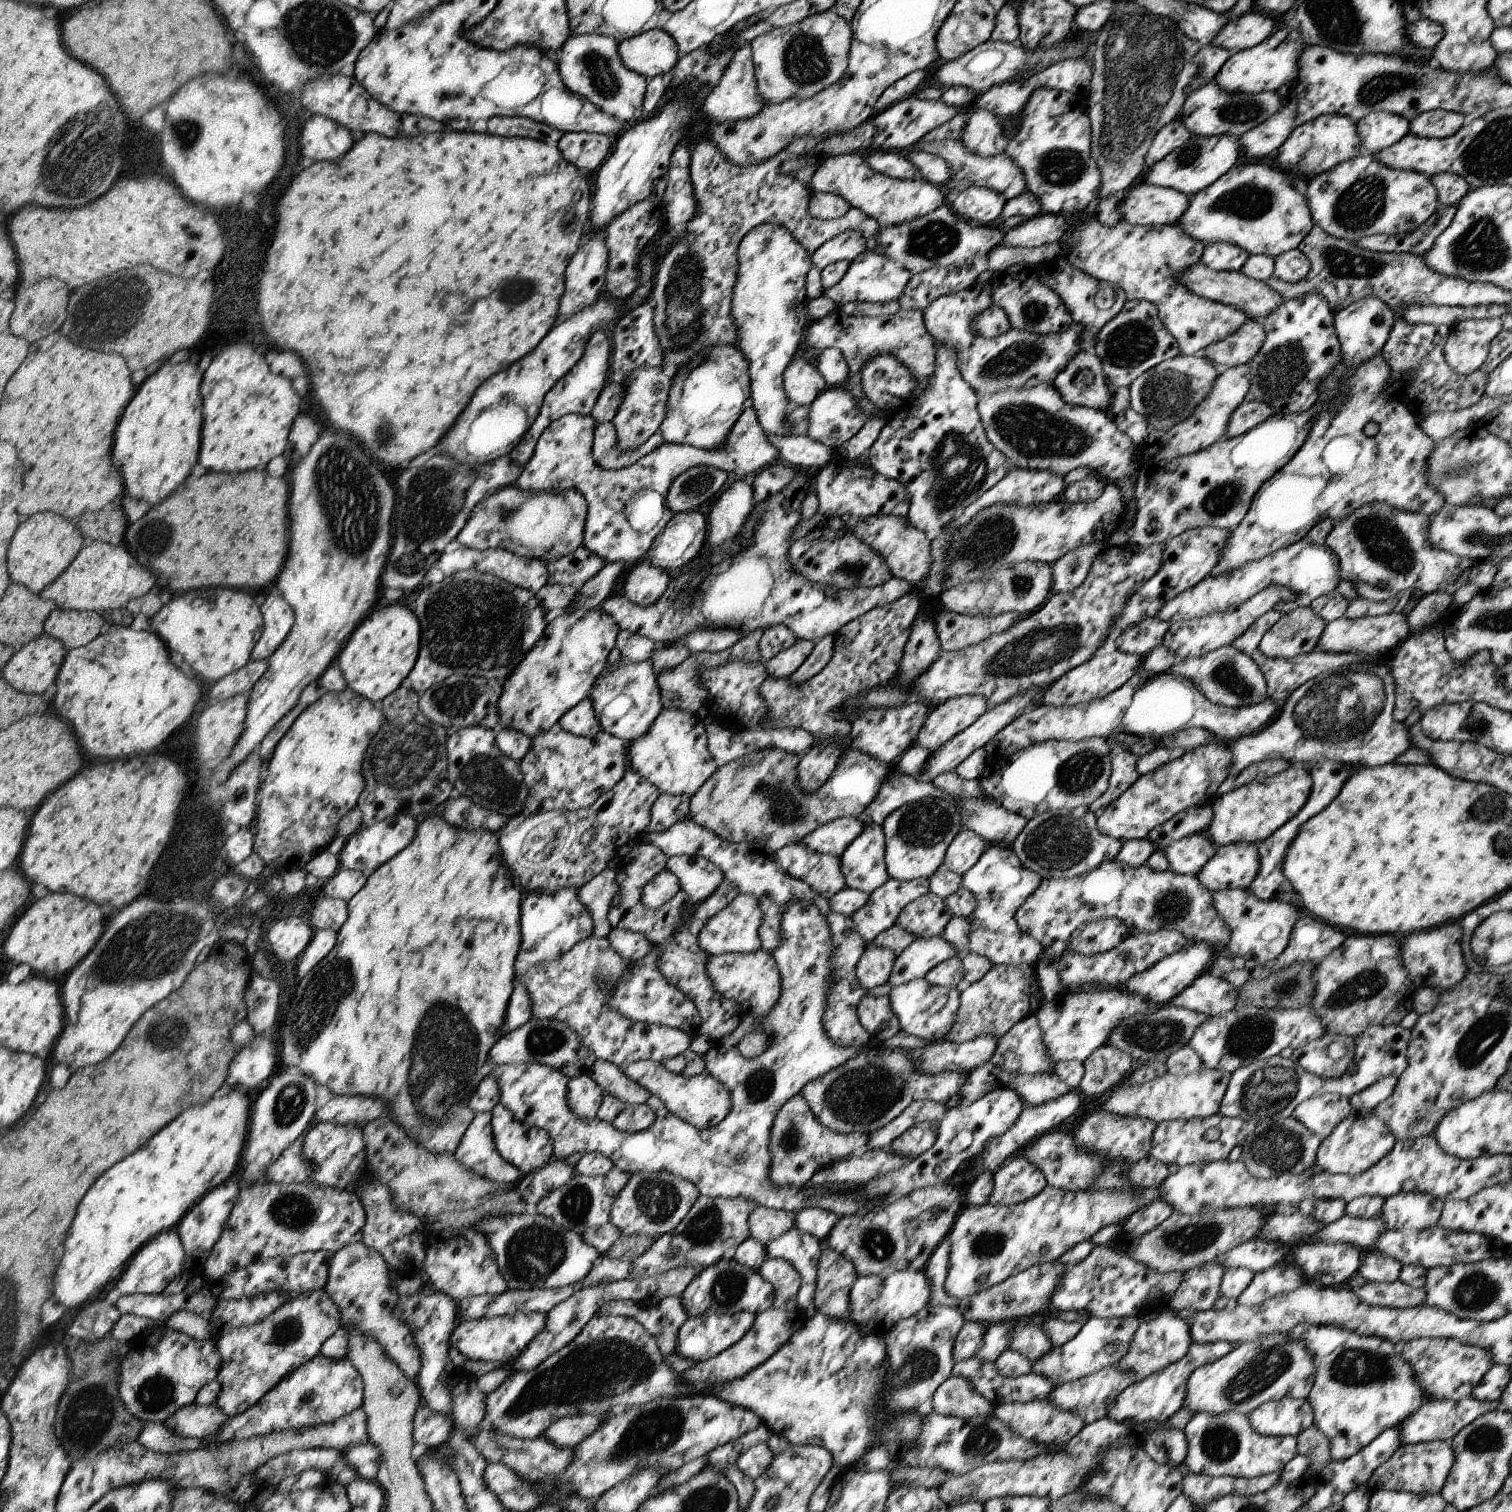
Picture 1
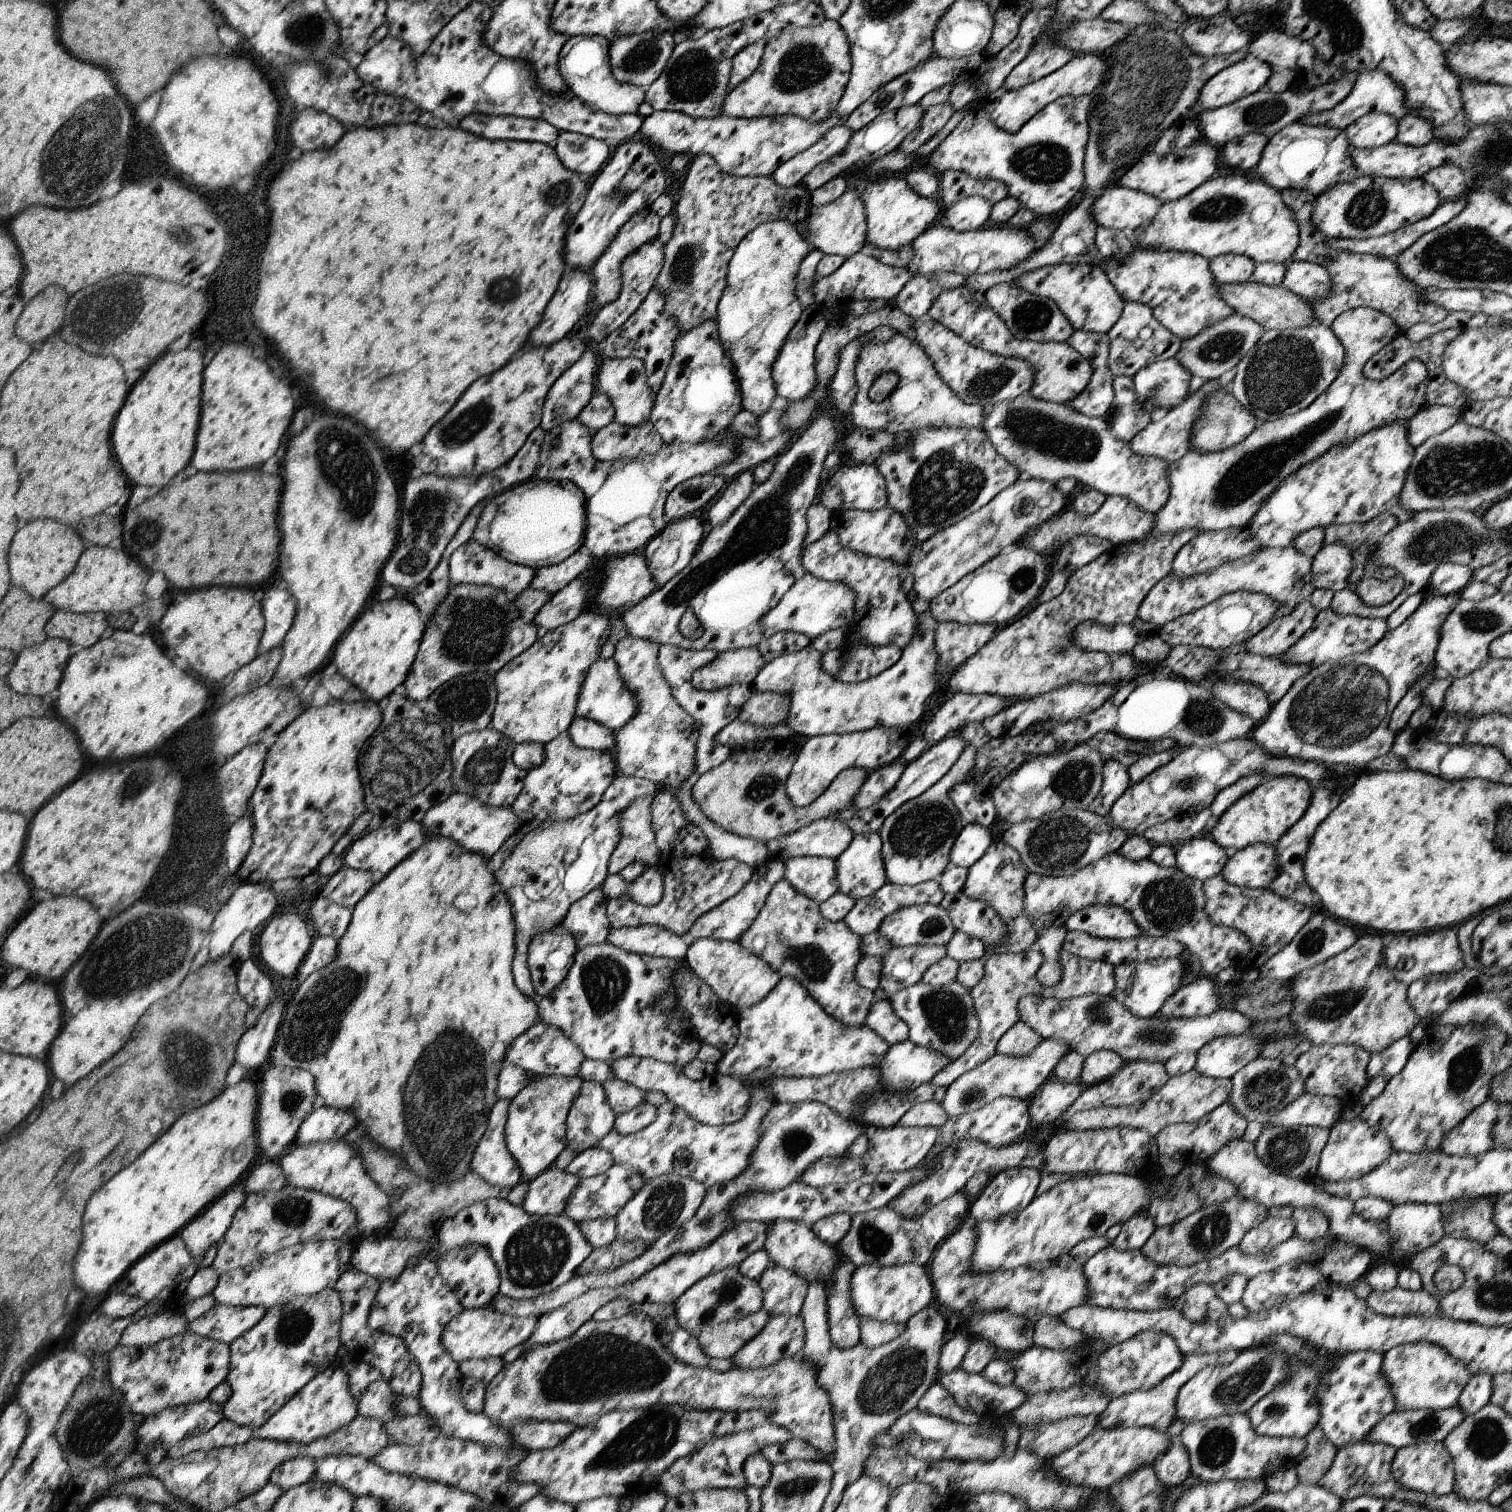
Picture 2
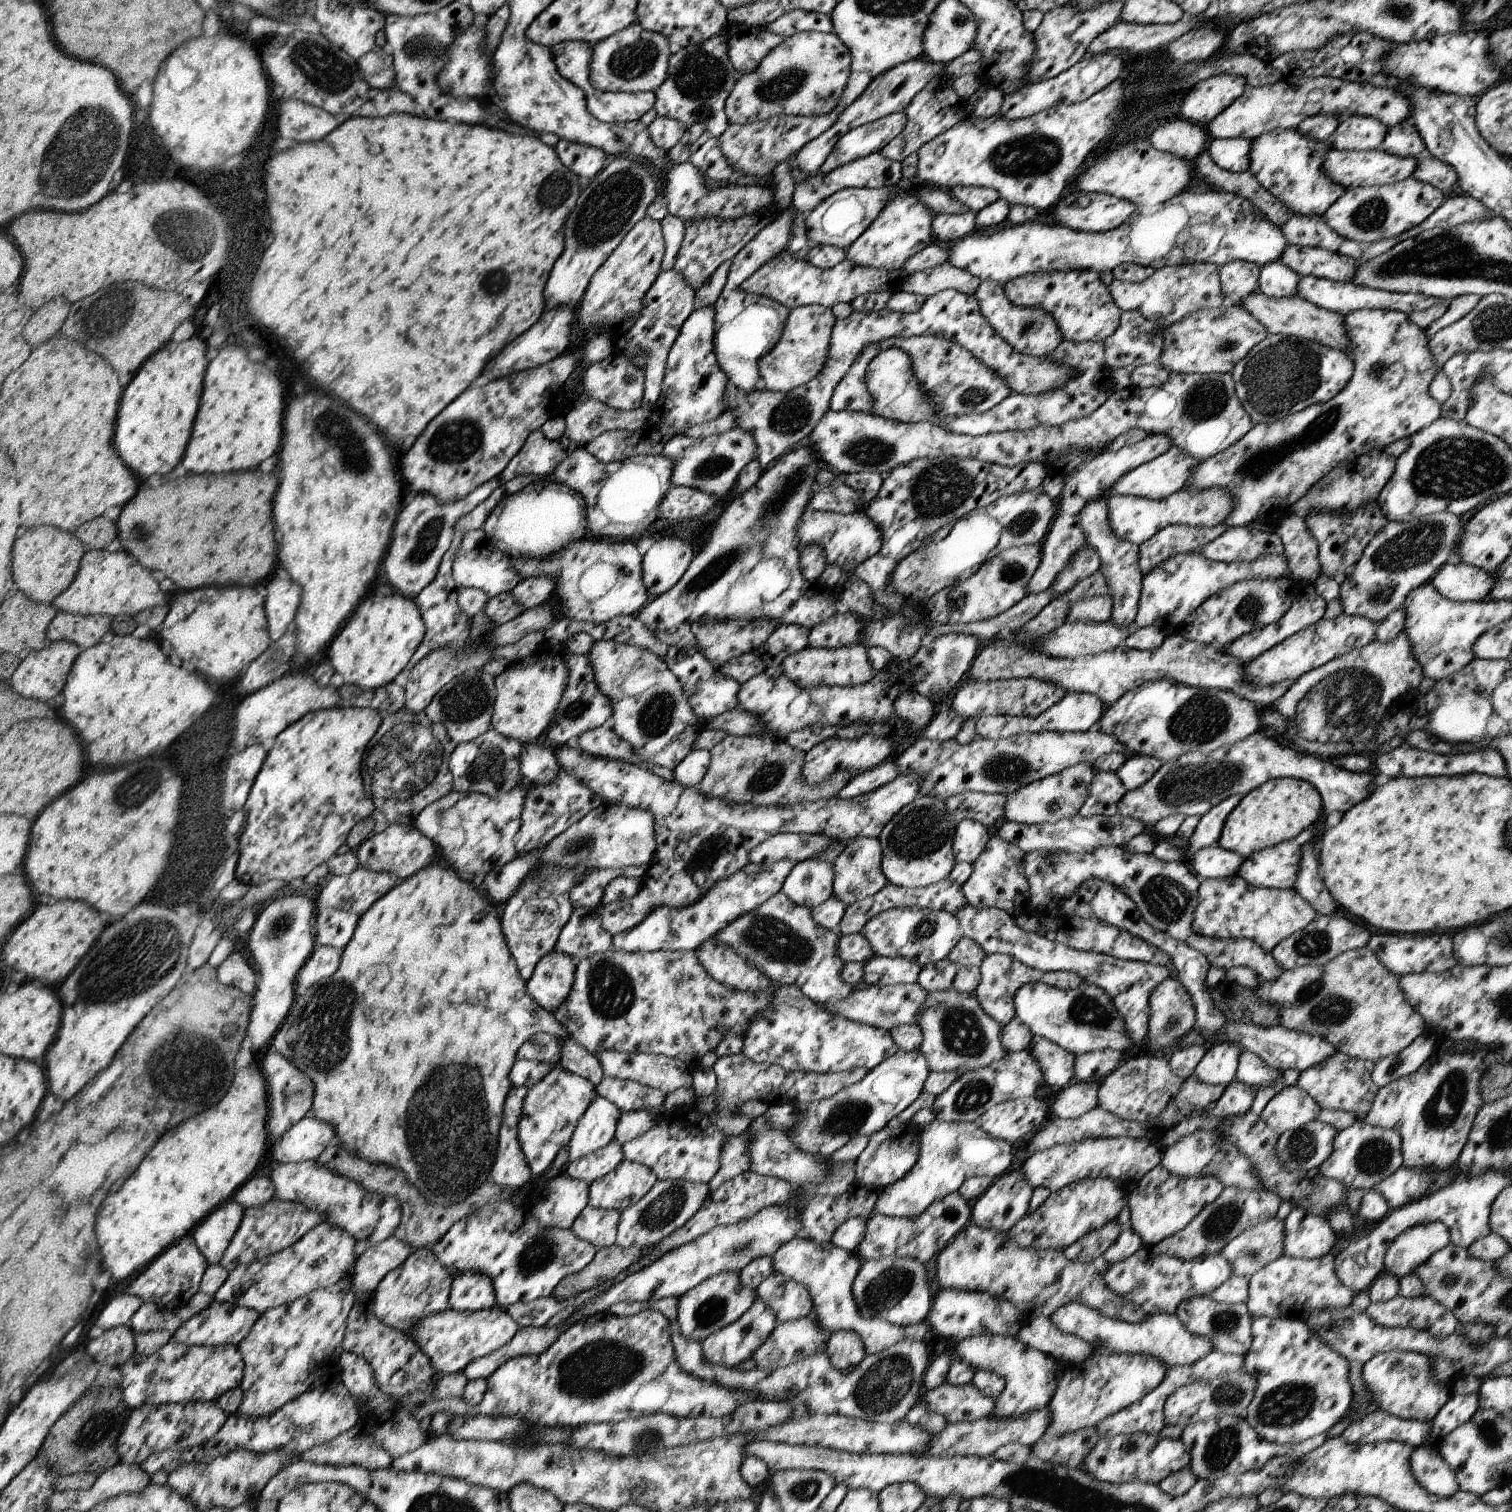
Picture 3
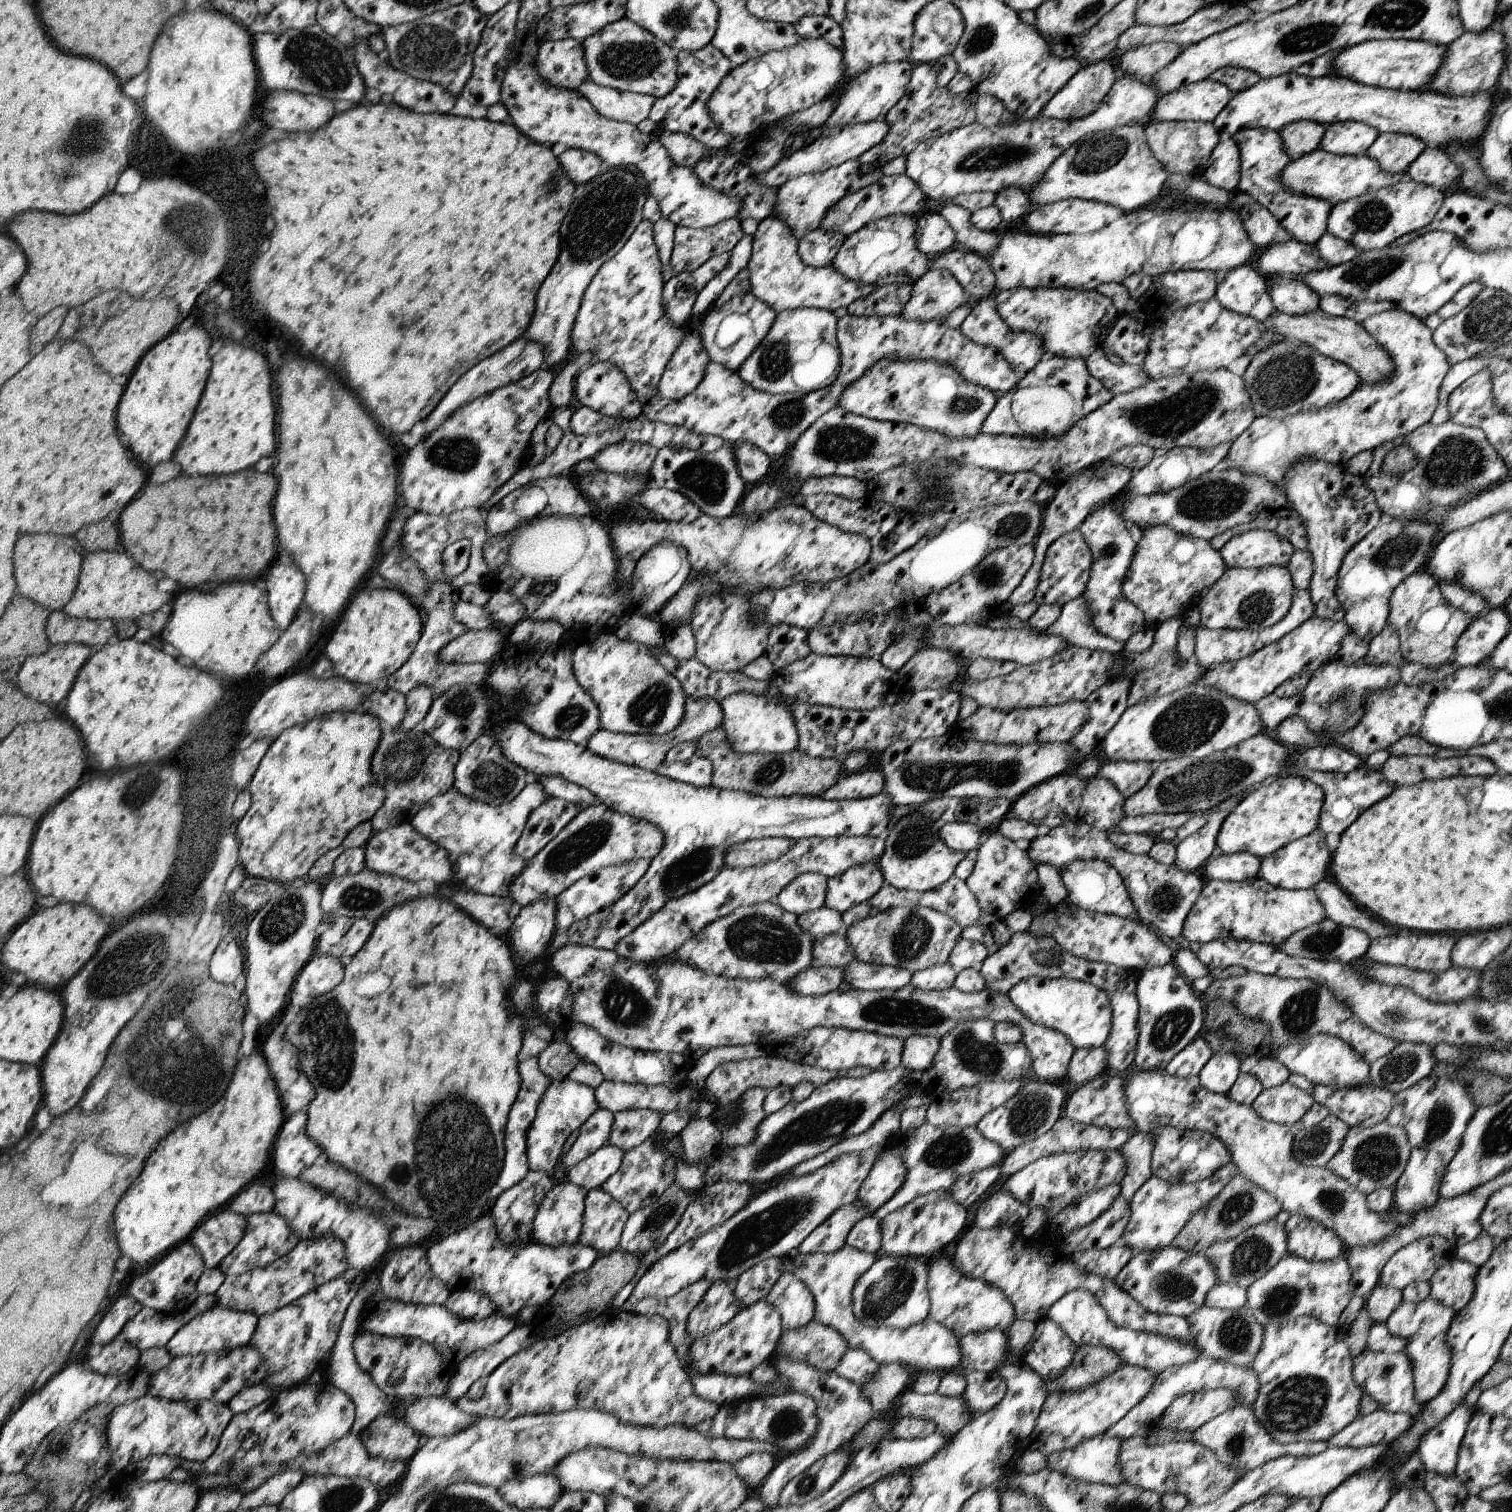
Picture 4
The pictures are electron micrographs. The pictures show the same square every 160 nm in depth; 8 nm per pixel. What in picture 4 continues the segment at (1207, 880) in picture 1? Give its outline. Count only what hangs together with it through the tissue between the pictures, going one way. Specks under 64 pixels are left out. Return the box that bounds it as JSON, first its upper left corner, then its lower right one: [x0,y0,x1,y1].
[1258,828,1332,889]

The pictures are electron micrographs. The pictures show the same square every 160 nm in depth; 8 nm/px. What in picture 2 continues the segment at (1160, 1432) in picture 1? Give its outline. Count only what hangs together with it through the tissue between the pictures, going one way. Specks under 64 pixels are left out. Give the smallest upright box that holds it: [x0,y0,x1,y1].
[1153,1441,1191,1487]

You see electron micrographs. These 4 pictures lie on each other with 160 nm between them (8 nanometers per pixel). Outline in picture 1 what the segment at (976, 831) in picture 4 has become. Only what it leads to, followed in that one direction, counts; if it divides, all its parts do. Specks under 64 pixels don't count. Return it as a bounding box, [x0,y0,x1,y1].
[946,829,988,876]

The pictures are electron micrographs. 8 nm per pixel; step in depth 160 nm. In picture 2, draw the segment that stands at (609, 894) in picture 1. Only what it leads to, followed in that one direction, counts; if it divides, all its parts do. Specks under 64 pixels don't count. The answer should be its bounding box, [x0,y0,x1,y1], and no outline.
[562,886,612,949]

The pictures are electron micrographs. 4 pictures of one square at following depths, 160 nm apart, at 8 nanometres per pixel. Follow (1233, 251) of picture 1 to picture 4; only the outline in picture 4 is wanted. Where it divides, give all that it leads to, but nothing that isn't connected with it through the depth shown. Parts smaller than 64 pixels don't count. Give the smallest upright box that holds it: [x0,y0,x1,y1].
[1215,265,1277,322]

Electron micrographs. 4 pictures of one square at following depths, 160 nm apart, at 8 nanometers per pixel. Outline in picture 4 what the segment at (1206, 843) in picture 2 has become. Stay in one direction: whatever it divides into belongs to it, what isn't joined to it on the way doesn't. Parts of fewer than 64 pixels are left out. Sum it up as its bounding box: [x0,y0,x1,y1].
[1202,853,1260,882]

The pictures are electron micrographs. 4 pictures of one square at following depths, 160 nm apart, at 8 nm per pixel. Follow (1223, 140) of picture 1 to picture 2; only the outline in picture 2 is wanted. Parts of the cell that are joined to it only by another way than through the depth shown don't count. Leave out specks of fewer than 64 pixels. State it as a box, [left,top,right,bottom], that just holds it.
[1114,143,1219,201]

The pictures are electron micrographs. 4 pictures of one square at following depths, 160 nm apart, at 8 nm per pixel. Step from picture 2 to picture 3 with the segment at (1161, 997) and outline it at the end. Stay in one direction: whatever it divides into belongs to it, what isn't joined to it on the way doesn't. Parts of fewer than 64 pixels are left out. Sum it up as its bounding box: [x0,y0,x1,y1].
[956,904,1173,1045]

